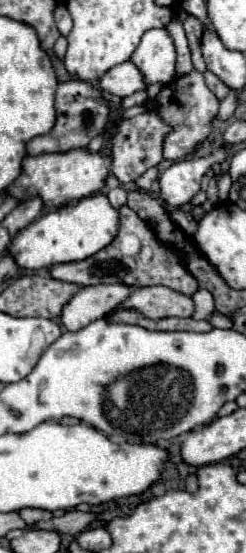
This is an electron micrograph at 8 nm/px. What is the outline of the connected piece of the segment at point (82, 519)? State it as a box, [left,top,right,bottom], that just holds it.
[32,510,96,536]

